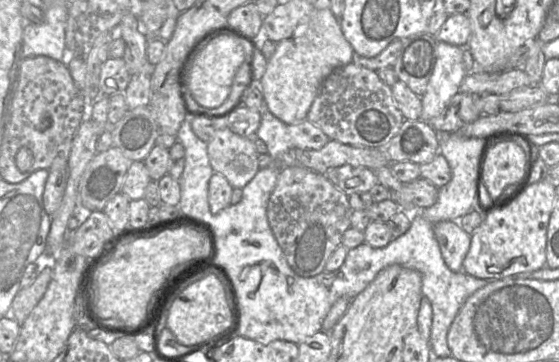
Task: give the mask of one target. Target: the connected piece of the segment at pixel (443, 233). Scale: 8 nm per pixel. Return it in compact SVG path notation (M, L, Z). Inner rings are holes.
M440 221L433 226L433 232L447 267L453 272L462 271L471 235L461 228L459 221Z

